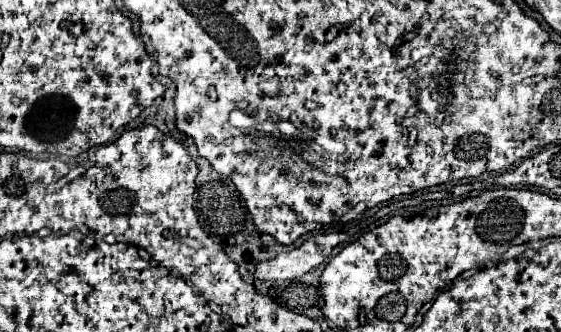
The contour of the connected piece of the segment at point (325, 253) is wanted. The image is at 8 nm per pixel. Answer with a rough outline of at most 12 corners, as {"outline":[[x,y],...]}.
{"outline":[[345,232],[309,236],[301,248],[257,264],[257,280],[295,280],[323,264]]}

